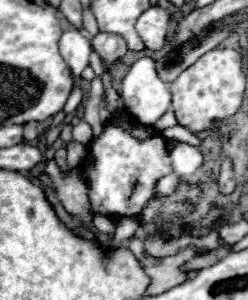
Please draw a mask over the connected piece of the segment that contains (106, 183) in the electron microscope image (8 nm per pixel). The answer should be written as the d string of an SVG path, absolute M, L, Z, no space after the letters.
M122 114L114 118L100 138L90 142L90 156L94 162L82 164L84 178L90 186L90 204L96 214L118 214L118 216L138 216L148 200L154 196L156 180L170 172L170 156L166 148L166 140L160 134L150 136L140 142L128 134L128 128L134 124L130 114Z

